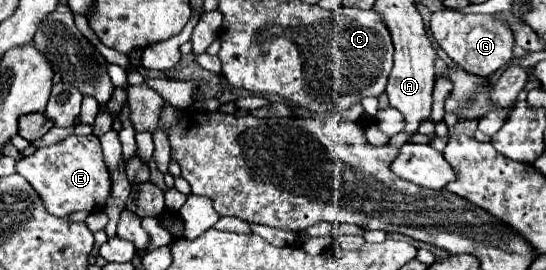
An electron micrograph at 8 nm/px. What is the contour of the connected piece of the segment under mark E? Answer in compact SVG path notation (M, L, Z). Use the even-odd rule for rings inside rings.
M71 135L61 143L41 147L35 151L35 155L17 161L17 173L33 185L45 209L55 217L65 217L73 211L91 213L103 209L107 199L111 197L111 171L105 165L101 143L95 135Z

